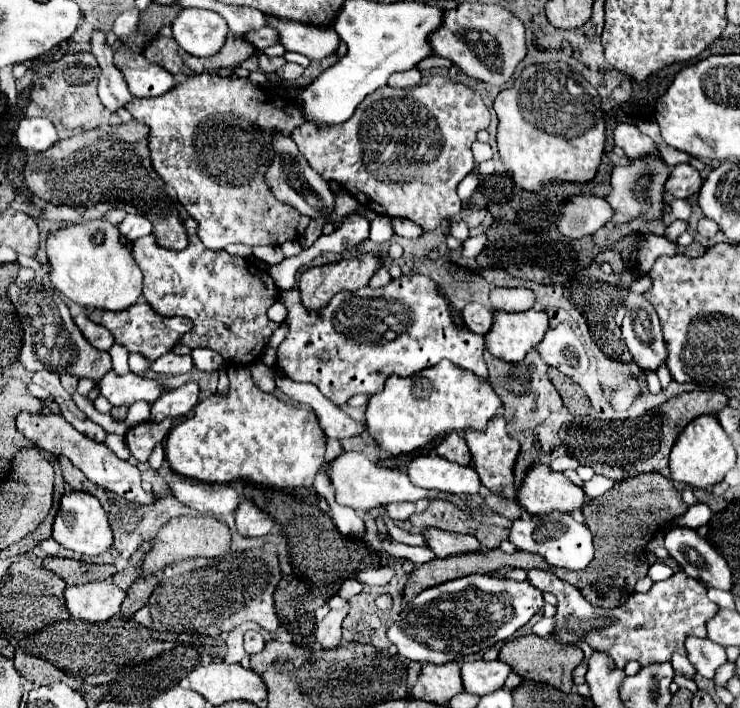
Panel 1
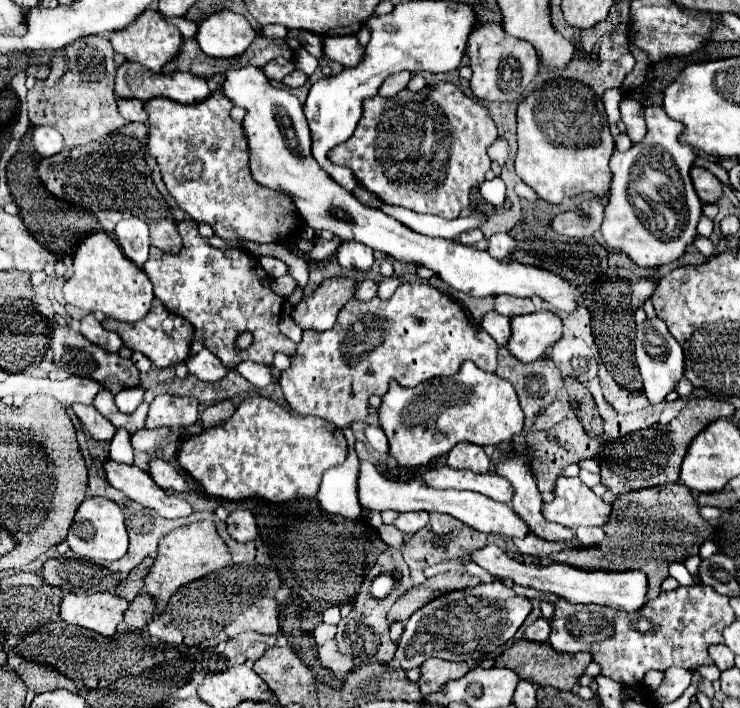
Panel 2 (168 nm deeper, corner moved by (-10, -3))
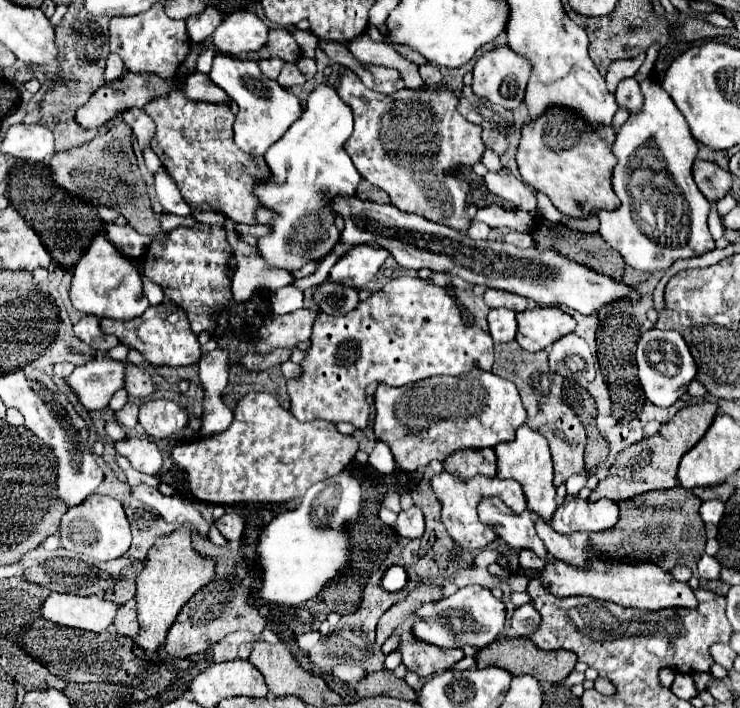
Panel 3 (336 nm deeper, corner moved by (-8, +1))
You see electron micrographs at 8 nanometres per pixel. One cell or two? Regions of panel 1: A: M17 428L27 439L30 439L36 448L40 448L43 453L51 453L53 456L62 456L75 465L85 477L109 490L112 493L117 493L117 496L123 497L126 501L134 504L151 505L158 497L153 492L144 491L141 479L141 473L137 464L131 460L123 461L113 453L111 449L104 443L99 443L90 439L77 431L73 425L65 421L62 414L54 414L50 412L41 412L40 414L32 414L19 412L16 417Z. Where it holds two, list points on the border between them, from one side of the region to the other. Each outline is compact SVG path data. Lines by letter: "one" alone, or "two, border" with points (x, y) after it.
A: one

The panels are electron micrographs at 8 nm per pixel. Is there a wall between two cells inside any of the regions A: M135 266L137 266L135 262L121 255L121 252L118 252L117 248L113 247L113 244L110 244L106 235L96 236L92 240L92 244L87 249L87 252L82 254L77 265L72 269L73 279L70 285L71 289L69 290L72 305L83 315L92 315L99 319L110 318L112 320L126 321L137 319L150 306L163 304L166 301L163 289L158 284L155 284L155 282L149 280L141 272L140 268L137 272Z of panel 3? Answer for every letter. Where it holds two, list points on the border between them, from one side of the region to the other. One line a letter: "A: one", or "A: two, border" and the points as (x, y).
A: two, border (141, 272), (142, 292), (150, 305)

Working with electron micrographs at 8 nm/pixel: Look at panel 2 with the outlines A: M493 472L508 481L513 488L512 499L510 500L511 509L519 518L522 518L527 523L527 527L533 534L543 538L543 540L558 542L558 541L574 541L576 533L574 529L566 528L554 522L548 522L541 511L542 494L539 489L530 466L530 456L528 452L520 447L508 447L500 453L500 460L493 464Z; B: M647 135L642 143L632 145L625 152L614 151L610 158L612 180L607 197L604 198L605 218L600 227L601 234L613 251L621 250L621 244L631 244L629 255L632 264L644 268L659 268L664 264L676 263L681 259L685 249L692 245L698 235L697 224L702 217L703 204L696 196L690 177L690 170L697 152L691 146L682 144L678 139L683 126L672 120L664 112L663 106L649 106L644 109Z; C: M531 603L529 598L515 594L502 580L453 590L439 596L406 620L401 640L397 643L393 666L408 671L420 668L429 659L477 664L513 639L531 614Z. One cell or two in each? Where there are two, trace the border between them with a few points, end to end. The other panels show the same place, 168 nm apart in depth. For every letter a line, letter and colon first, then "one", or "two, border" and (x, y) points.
A: one
B: one
C: one

